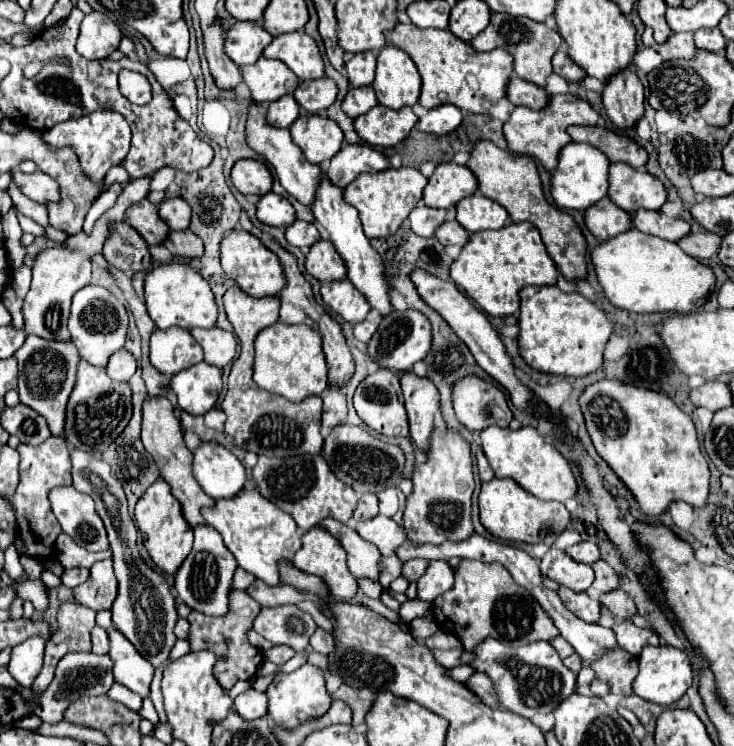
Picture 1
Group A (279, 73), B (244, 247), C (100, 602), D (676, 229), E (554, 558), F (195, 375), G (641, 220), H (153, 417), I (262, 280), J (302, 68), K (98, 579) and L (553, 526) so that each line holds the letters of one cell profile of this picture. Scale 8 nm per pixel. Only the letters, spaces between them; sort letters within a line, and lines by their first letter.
A
B I
C K
D G
E
F
H
J
L

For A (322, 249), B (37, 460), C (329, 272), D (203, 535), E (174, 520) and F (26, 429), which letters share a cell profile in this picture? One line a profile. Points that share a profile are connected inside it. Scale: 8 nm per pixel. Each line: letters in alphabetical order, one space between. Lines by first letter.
A C
B
D
E
F

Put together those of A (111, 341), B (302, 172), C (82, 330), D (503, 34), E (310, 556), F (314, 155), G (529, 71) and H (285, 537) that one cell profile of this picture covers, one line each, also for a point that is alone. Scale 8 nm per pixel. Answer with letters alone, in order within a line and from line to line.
A C
B
D G
E
F
H

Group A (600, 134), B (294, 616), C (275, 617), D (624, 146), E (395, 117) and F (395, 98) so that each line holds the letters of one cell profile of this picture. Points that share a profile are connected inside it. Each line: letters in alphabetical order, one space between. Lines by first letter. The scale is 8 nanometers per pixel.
A D
B C
E
F

